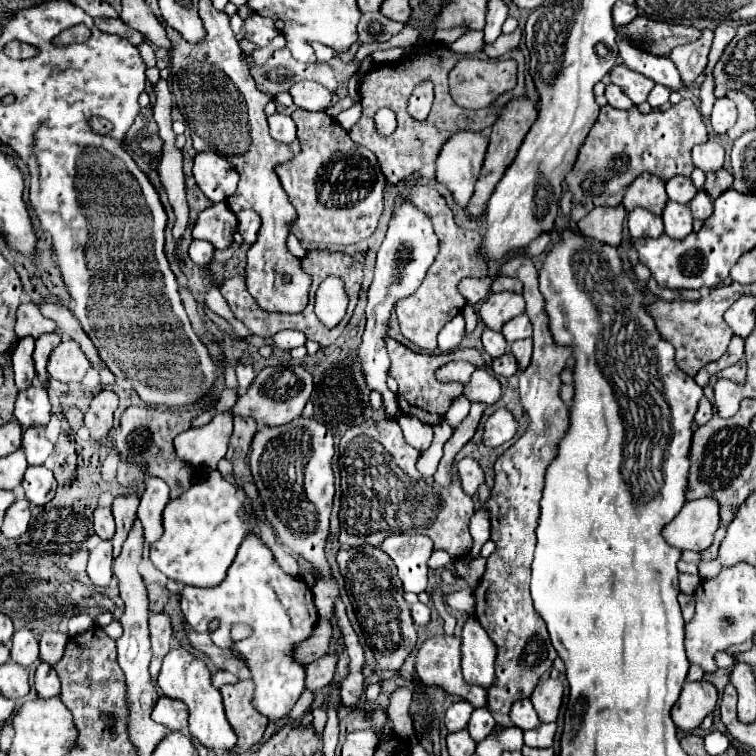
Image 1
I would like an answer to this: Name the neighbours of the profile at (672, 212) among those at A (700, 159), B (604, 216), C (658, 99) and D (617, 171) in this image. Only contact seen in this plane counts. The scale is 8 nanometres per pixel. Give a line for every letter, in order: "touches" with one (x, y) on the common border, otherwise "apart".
A: apart
B: apart
C: apart
D: apart

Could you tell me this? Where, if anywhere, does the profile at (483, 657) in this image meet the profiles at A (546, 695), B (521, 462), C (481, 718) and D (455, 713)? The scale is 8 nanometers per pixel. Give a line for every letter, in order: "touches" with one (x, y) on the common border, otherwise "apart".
A: apart
B: touches (493, 643)
C: apart
D: apart

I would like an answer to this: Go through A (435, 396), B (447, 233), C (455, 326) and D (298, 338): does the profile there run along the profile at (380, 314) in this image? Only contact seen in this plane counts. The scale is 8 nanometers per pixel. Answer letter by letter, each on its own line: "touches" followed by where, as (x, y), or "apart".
A: touches (387, 355)
B: touches (438, 245)
C: apart
D: apart

